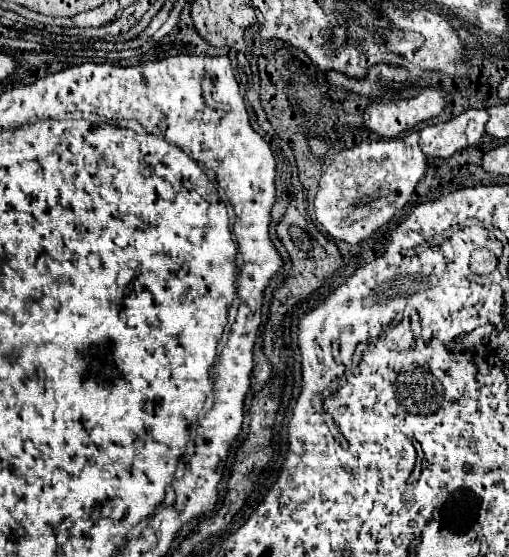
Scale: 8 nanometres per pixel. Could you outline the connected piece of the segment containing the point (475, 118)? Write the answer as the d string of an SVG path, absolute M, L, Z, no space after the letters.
M467 110L449 122L423 128L419 146L425 156L449 158L455 152L475 144L485 134L485 122L489 114L485 110Z

